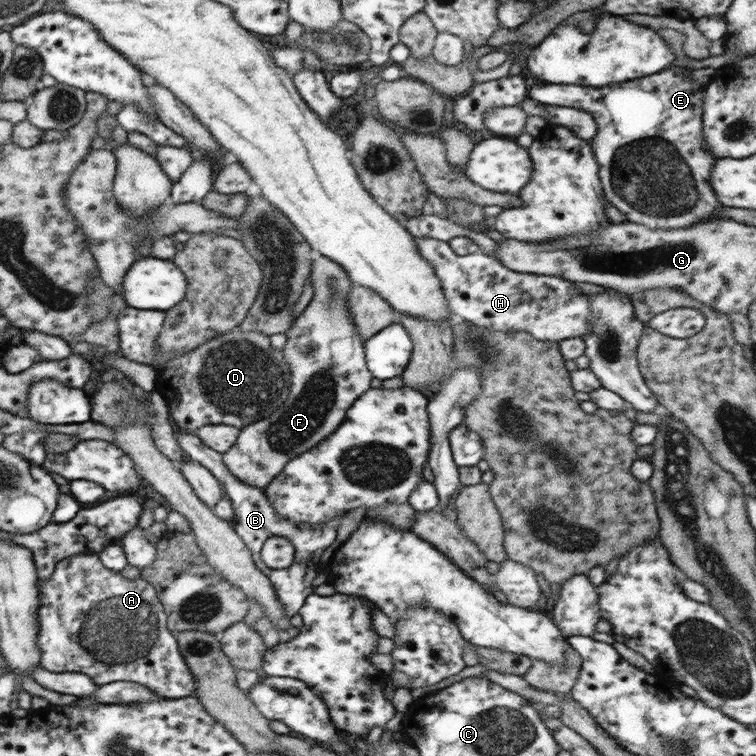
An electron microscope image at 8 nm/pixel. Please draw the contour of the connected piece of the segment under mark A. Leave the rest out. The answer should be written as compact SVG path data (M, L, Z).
M76 554L58 562L54 573L48 577L48 580L44 579L42 581L42 585L39 585L39 601L40 633L38 641L40 653L42 653L42 656L40 656L40 665L42 665L43 670L55 673L80 672L90 676L97 685L116 681L132 681L148 687L148 689L154 691L160 698L166 699L179 699L190 695L194 696L194 693L196 693L196 678L192 676L190 668L188 668L186 662L184 662L184 658L182 658L182 654L180 654L175 634L168 629L167 614L165 613L164 606L162 606L154 586L142 578L142 576L130 580L125 578L120 571L116 572L106 568L97 554Z

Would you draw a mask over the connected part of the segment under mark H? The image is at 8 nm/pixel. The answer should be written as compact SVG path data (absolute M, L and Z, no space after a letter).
M417 238L418 253L433 266L455 318L494 332L529 332L538 340L560 342L590 334L590 303L576 283L562 276L514 272L484 254L459 256L446 241Z

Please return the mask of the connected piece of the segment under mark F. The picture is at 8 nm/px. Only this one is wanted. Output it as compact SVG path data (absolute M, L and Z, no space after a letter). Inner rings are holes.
M320 256L313 262L312 272L308 274L308 282L310 281L314 288L312 300L294 320L294 324L286 330L287 341L282 350L292 373L292 388L286 402L268 418L244 426L235 444L222 456L224 467L234 479L242 482L242 485L264 490L280 475L288 461L314 448L326 436L332 434L344 422L348 408L371 388L373 376L367 368L364 341L358 334L354 316L348 312L348 293L353 283L350 282L347 272L332 260Z

